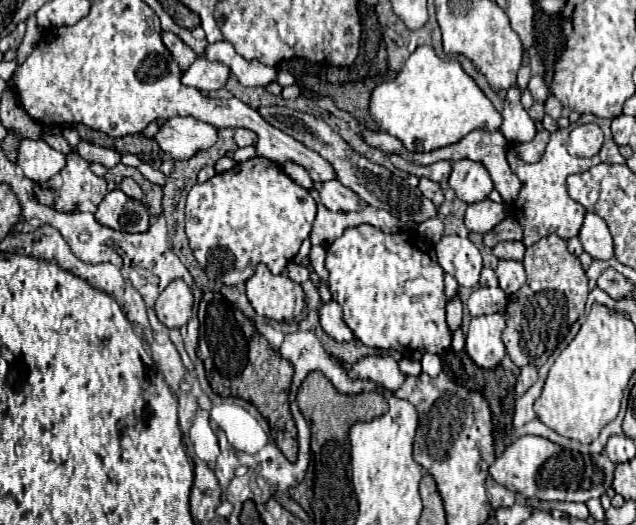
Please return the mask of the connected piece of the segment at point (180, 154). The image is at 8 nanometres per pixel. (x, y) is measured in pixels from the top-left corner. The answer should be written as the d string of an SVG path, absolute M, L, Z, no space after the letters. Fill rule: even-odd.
M174 116L160 126L154 138L174 160L188 160L216 142L216 128L194 116Z

